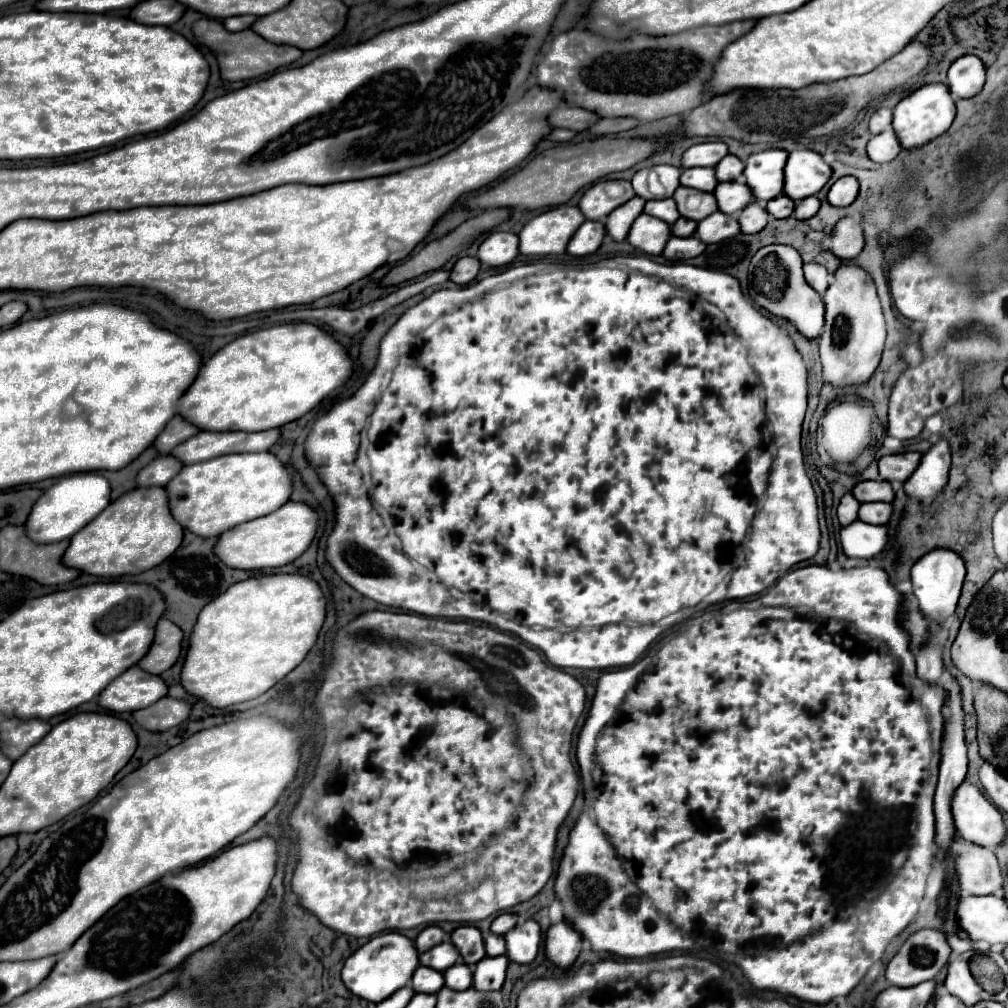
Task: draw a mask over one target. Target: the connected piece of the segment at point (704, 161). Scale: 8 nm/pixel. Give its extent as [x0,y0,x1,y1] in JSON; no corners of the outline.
[682,142,728,168]

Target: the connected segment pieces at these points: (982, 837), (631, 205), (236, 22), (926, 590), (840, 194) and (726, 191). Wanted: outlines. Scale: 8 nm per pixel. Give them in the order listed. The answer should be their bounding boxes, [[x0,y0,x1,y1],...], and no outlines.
[[952,784,1006,850],[606,196,646,242],[224,16,256,32],[912,550,964,624],[828,176,858,206],[714,182,752,214]]

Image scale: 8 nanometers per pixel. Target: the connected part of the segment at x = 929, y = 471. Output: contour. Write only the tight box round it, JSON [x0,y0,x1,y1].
[904,440,950,502]

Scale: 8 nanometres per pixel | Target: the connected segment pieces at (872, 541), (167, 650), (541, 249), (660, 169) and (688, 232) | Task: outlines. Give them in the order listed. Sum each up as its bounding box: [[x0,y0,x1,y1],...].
[[840,520,888,560],[138,618,184,674],[518,204,584,256],[652,166,680,196],[672,218,696,236]]

